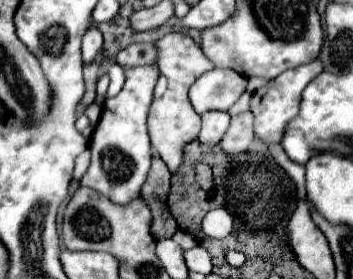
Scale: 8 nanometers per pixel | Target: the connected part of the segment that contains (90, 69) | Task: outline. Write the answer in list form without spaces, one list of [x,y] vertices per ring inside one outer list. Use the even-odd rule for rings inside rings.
[[[102,54],[96,58],[94,64],[86,66],[84,68],[84,80],[86,80],[86,94],[82,98],[82,104],[92,104],[94,102],[94,96],[96,96],[96,80],[98,80],[98,66],[100,66],[100,58]]]

